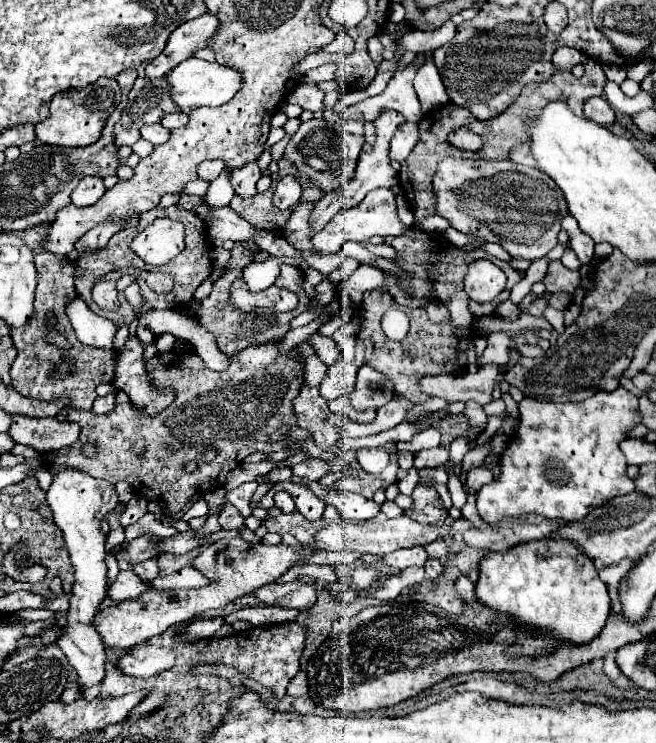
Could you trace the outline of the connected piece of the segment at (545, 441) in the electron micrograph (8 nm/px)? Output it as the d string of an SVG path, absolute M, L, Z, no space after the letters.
M624 387L616 391L598 391L580 403L546 403L536 399L520 401L520 427L512 437L512 443L502 453L500 479L484 485L478 493L478 513L486 523L498 523L504 517L536 513L548 519L578 521L590 513L592 507L608 503L616 495L634 491L634 479L626 475L626 457L620 451L620 441L628 437L628 431L640 423L638 397Z

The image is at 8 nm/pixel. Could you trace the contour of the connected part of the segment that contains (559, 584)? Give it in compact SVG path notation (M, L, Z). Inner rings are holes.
M542 539L542 541L528 541L520 543L508 551L502 553L488 553L478 567L478 585L476 585L476 597L488 605L490 609L496 609L500 613L508 613L516 617L516 621L526 623L538 631L534 637L522 637L516 645L512 645L508 651L512 655L542 655L552 649L556 649L560 643L590 643L598 633L602 631L608 615L610 615L610 597L606 591L606 585L600 581L598 571L590 559L582 555L582 551L574 549L574 543L566 539Z

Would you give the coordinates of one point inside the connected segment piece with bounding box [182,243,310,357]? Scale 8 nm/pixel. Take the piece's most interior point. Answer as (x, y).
(234, 330)

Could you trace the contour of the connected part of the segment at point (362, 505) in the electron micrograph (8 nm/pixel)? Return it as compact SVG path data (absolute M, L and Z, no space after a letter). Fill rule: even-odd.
M330 471L328 475L324 475L320 481L318 481L328 493L326 493L326 503L328 505L334 505L340 515L352 523L358 523L358 521L368 521L372 517L376 517L380 513L380 505L374 503L372 499L366 499L362 495L356 495L356 493L342 493L336 489L336 477L334 473Z

